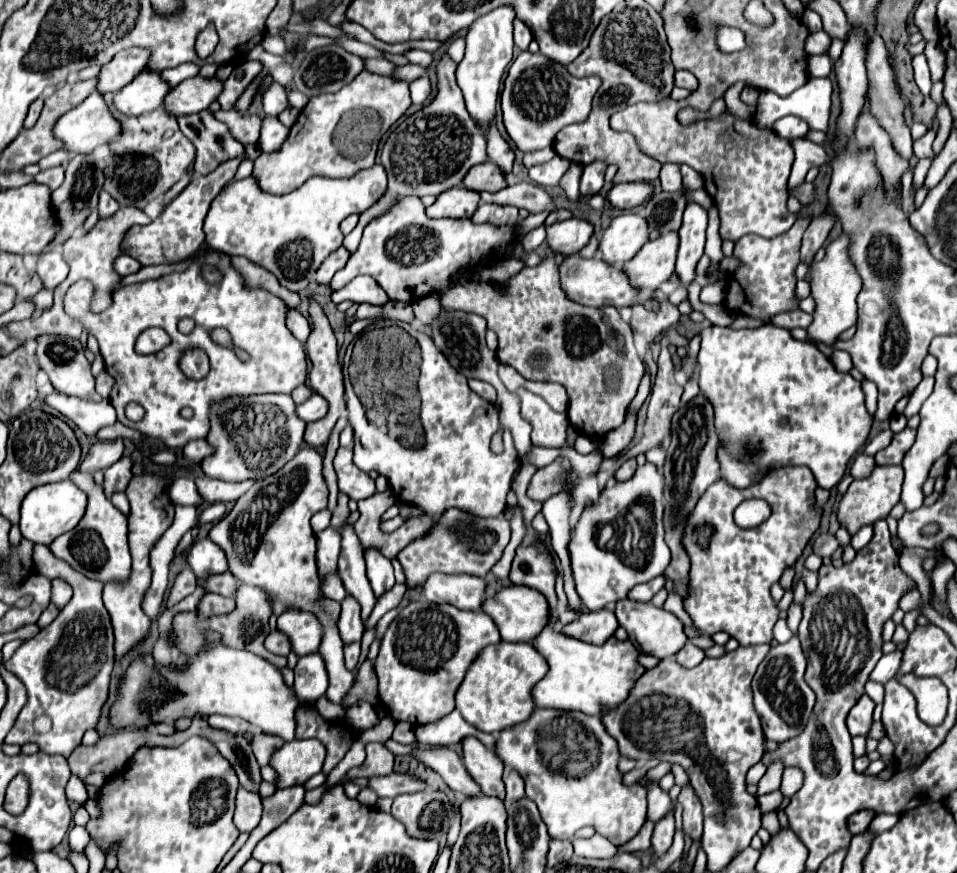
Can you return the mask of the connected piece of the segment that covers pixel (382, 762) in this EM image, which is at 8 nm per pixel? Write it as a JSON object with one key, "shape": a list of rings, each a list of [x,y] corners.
{"shape":[[[366,744],[366,754],[366,762],[360,768],[348,770],[348,774],[338,784],[346,784],[352,778],[372,778],[392,772],[394,754],[384,744]]]}

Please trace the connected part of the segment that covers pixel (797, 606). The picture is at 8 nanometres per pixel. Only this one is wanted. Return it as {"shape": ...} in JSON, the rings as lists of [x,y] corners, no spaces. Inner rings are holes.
{"shape":[[[792,602],[792,604],[788,606],[788,618],[786,618],[788,628],[790,628],[792,632],[796,632],[800,620],[802,620],[802,602]]]}

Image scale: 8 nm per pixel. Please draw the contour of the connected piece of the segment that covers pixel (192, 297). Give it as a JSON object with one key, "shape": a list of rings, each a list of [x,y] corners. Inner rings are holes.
{"shape":[[[210,252],[190,264],[190,268],[182,274],[122,286],[112,294],[114,302],[106,312],[96,314],[90,310],[93,291],[89,281],[76,282],[65,295],[64,310],[82,322],[86,332],[90,332],[100,344],[104,370],[114,378],[110,402],[118,412],[118,422],[138,430],[142,436],[160,440],[166,448],[184,448],[188,440],[206,438],[208,412],[214,400],[270,392],[290,394],[296,386],[306,382],[304,344],[292,336],[284,322],[288,306],[278,296],[262,288],[246,286],[244,278],[232,268],[228,254]],[[210,258],[216,258],[216,262],[208,262]],[[206,264],[216,264],[216,268],[222,272],[220,282],[208,284],[204,280],[202,266]],[[184,316],[192,318],[196,324],[194,332],[190,334],[182,334],[176,328],[178,320]],[[150,326],[164,328],[170,336],[170,344],[156,354],[136,354],[136,338]],[[214,328],[226,328],[232,334],[232,342],[250,358],[242,362],[232,350],[218,346],[210,338],[210,330]],[[192,348],[208,352],[210,372],[204,380],[186,378],[180,370],[182,354]],[[130,402],[136,402],[146,410],[142,422],[132,422],[126,418],[124,410]],[[182,408],[190,408],[194,412],[190,420],[182,418]]]}

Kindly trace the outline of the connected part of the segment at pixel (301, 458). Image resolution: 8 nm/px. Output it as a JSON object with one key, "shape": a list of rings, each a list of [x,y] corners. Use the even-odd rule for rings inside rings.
{"shape":[[[302,448],[288,464],[284,464],[284,468],[280,468],[280,472],[274,472],[270,476],[266,476],[264,480],[258,480],[246,494],[242,494],[234,508],[212,526],[212,530],[208,532],[208,538],[218,544],[224,554],[228,556],[228,572],[232,572],[232,576],[236,576],[236,580],[244,582],[244,584],[252,584],[256,588],[262,588],[272,604],[272,612],[276,616],[280,616],[286,610],[302,610],[302,612],[312,612],[314,616],[318,616],[320,626],[322,626],[322,644],[318,648],[318,654],[324,658],[326,664],[326,672],[330,678],[330,686],[326,690],[328,700],[340,704],[342,698],[346,696],[346,692],[350,690],[352,682],[354,682],[354,674],[350,670],[346,670],[344,666],[344,642],[340,640],[338,634],[338,614],[340,614],[340,604],[336,600],[330,598],[322,598],[320,596],[320,578],[316,572],[316,536],[310,528],[310,518],[324,510],[328,506],[328,486],[324,482],[322,476],[322,456],[314,450],[314,448]]]}

